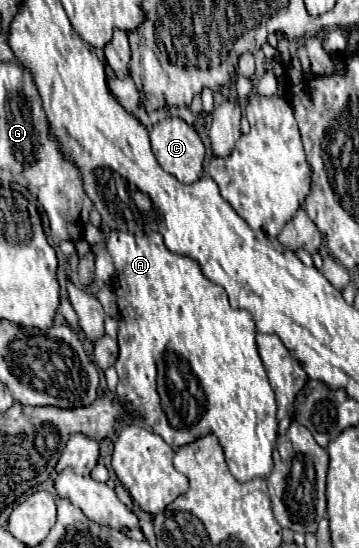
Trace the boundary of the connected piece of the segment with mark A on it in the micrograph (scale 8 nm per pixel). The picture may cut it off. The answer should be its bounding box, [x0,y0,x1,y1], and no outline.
[106,230,278,482]

